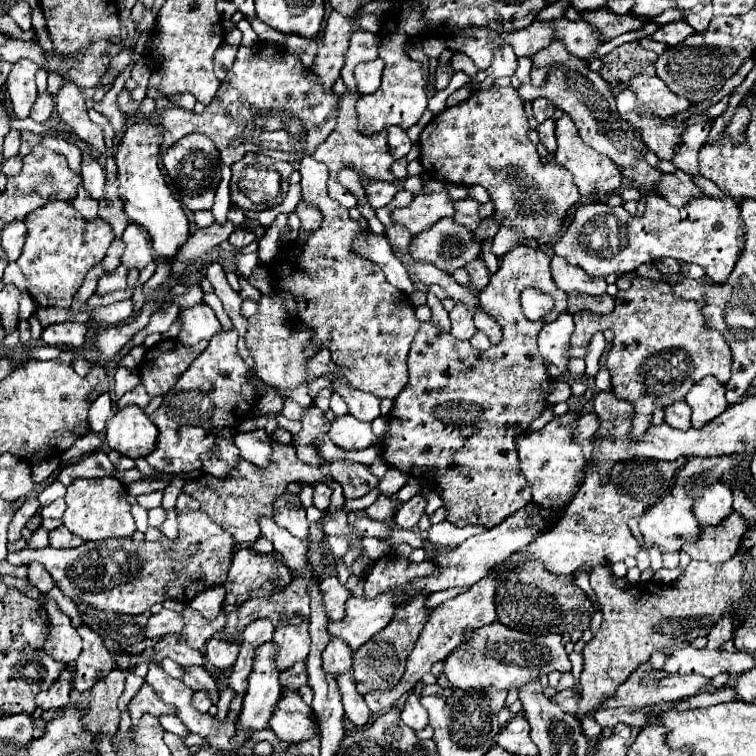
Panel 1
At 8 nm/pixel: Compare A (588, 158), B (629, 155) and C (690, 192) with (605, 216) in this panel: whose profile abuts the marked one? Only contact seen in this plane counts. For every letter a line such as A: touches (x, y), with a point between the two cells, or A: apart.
A: touches (592, 202)
B: apart
C: touches (675, 205)

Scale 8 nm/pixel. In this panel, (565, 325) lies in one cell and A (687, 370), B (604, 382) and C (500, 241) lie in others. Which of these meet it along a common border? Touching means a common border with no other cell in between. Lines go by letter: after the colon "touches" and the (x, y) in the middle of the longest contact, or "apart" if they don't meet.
A: touches (572, 331)
B: apart
C: apart

